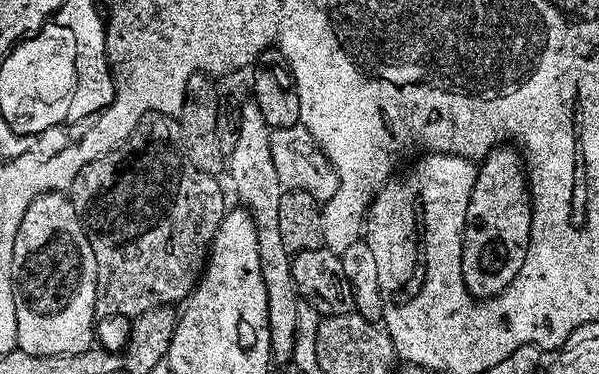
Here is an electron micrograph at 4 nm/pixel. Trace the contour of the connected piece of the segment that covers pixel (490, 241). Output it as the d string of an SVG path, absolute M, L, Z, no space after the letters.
M512 144L497 145L479 163L474 192L470 192L470 204L466 208L462 276L473 297L492 298L508 289L510 280L522 268L522 260L526 260L531 223L532 196L521 151Z

